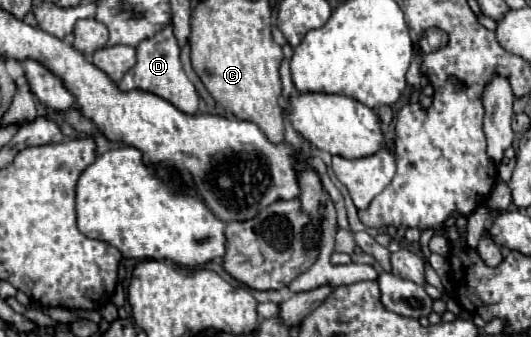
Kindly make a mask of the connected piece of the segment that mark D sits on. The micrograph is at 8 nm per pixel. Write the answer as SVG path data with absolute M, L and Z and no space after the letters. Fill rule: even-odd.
M171 25L165 27L155 37L141 41L141 45L137 45L135 49L137 49L137 63L119 81L119 89L121 91L143 89L143 91L155 93L155 95L171 101L183 113L197 113L197 109L199 109L199 95L197 95L193 83L187 79L187 75L185 75L185 71L181 67L179 47L177 47L177 39L173 35L173 27Z

